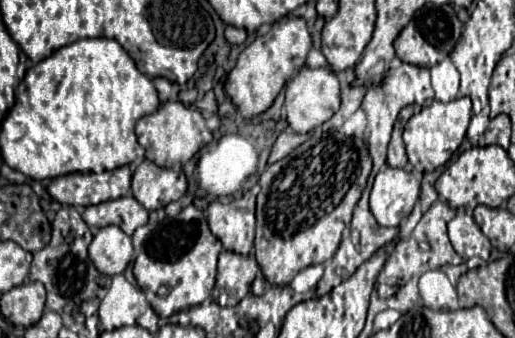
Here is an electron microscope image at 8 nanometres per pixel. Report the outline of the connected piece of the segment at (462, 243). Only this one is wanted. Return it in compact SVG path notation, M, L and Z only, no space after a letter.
M459 210L455 218L449 222L449 240L455 248L455 252L467 262L473 256L479 256L483 260L489 258L491 242L487 236L479 230L473 216L465 210Z

